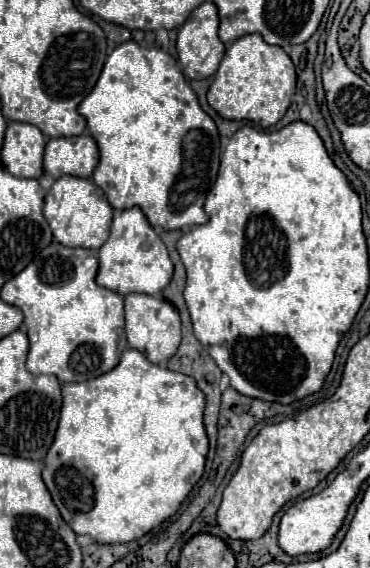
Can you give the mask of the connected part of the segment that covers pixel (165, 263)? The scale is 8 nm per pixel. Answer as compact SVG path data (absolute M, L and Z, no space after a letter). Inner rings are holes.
M138 206L114 214L110 238L98 250L98 260L100 260L100 270L96 282L120 296L126 296L130 292L156 294L168 286L174 274L174 264L168 256L164 242L148 224L144 212Z

